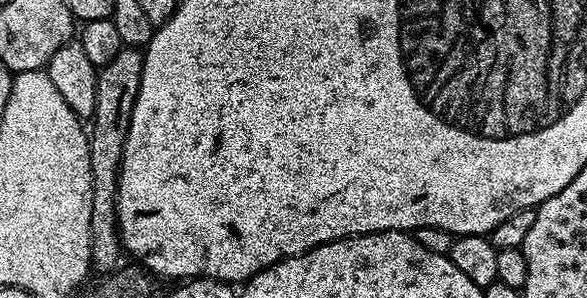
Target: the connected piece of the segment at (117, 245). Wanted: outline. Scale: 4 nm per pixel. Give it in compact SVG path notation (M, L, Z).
M122 47L111 63L100 66L95 83L95 111L91 118L89 154L93 172L93 202L91 203L91 255L94 266L101 271L112 271L122 264L123 246L121 230L117 227L117 173L121 169L123 149L127 143L127 131L131 127L131 111L135 111L135 99L139 95L139 83L143 79L145 54L137 47Z

